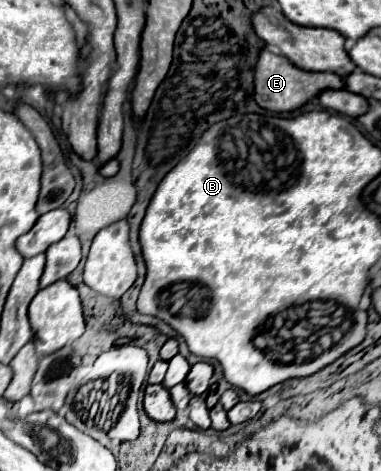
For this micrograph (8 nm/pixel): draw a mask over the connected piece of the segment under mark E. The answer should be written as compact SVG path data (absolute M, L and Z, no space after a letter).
M270 49L260 51L258 67L256 67L256 79L254 79L254 101L274 113L292 113L300 109L304 103L308 103L312 97L320 95L324 89L344 89L344 79L334 73L310 73L294 67L284 55L272 53Z

